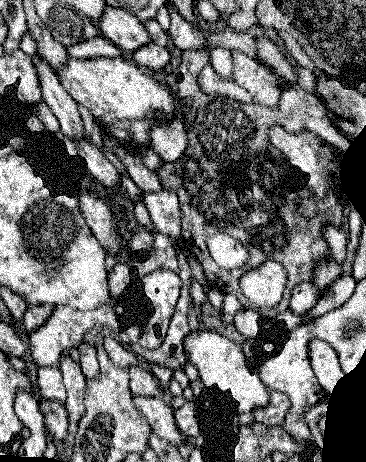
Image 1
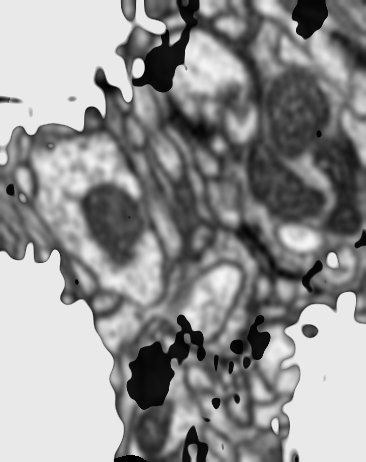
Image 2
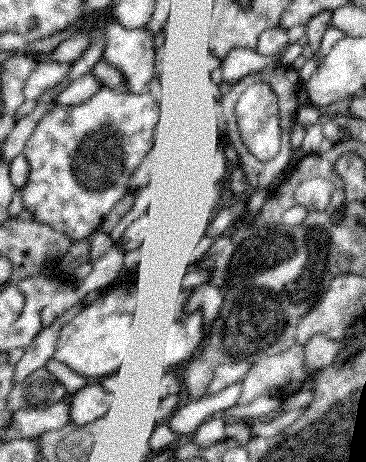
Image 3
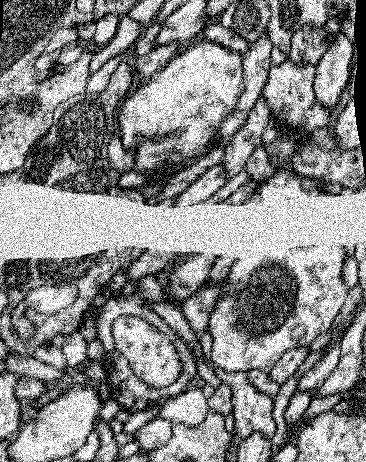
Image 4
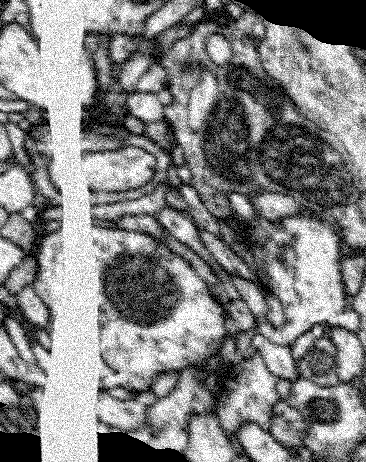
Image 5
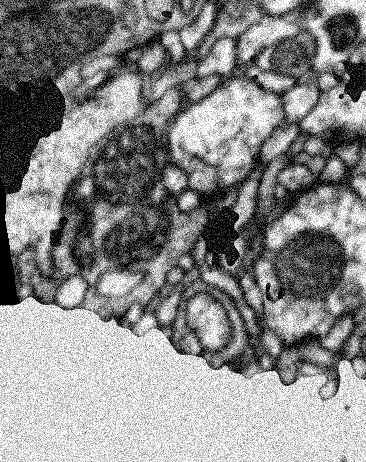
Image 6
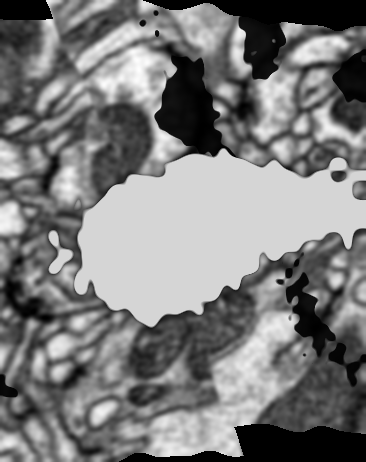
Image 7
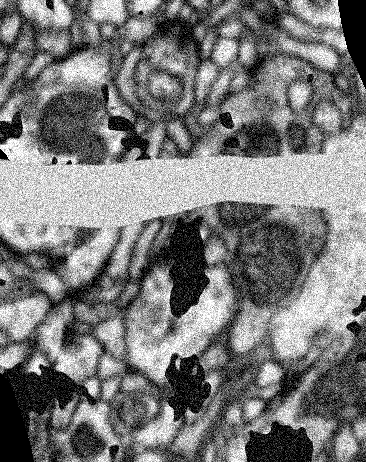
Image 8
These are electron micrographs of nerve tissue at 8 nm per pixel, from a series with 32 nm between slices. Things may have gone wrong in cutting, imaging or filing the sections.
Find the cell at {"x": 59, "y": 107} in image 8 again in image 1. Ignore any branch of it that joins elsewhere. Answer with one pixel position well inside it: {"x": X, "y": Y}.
{"x": 26, "y": 218}

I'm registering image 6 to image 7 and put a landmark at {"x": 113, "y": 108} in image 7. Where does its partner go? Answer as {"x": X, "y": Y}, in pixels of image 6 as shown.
{"x": 341, "y": 270}

